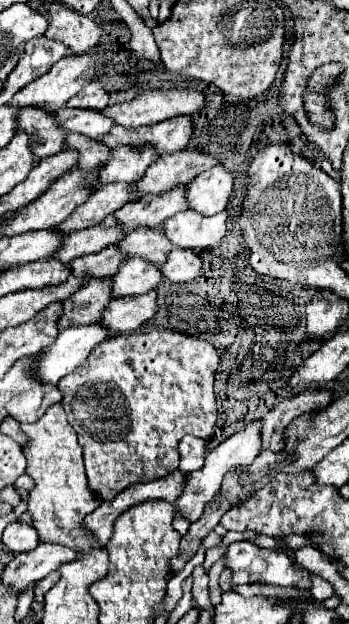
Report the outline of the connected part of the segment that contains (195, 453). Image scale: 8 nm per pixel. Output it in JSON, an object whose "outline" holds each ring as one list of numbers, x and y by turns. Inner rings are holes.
{"outline":[[185,435,181,439,181,443,179,443,179,453,181,453,179,469,183,473,191,473,191,471,197,471,199,467,203,467,203,461,205,461,205,455,207,455,207,447,205,447,203,439]]}

